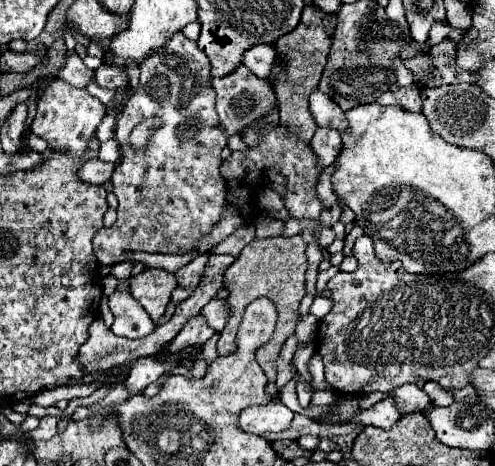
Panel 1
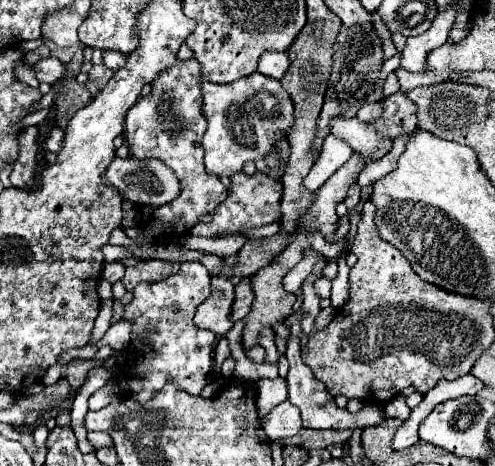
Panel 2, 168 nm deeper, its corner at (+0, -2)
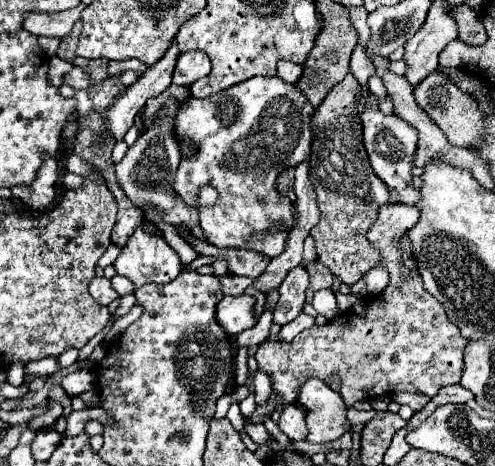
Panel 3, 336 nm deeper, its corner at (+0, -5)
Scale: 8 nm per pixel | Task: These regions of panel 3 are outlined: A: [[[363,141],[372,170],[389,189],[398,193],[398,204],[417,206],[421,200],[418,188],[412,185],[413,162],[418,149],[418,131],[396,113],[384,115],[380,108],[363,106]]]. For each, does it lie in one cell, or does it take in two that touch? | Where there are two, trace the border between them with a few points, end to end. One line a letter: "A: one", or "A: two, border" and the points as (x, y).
A: one

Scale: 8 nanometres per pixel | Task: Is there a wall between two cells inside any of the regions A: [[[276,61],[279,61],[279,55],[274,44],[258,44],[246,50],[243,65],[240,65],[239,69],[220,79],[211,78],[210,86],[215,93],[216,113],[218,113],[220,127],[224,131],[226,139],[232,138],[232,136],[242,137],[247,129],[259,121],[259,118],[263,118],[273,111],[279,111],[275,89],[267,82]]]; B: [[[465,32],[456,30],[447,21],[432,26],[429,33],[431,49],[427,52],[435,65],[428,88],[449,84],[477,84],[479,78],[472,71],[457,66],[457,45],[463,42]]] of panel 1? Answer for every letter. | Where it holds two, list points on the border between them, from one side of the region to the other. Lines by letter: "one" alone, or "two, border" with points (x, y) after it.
A: two, border (243, 65), (255, 75), (266, 79)
B: two, border (457, 44), (452, 39), (445, 38), (431, 45)

